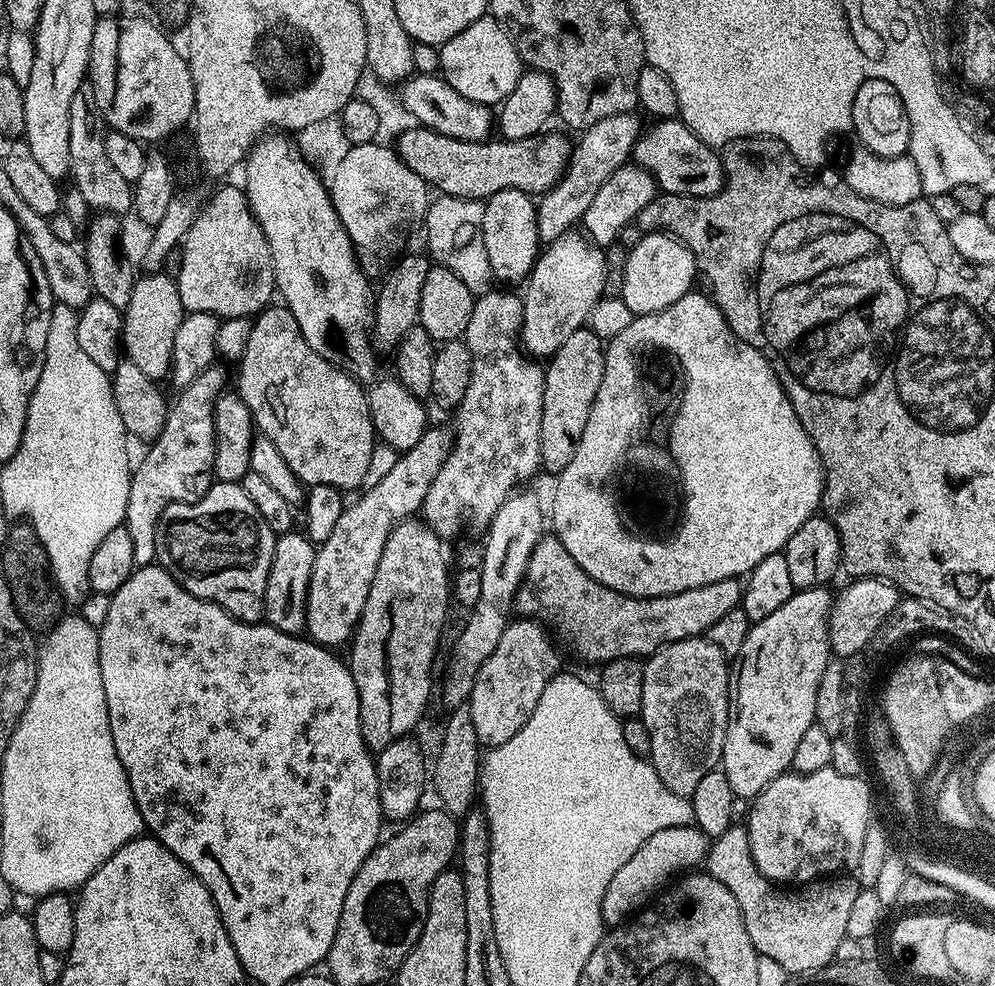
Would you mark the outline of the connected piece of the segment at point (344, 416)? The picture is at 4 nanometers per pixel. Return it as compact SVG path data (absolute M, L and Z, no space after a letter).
M287 306L276 307L265 308L252 320L250 343L246 345L246 354L242 354L238 361L240 373L236 376L235 391L240 393L242 402L246 402L259 435L270 438L270 442L278 446L282 458L286 458L286 466L294 470L301 484L321 484L341 490L359 489L369 469L371 451L378 443L367 391L359 380L322 358L322 354L306 342L294 314Z

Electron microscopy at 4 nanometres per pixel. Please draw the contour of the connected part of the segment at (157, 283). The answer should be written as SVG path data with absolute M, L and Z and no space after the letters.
M160 270L151 274L141 275L134 286L134 294L130 294L128 307L123 309L124 339L122 341L123 355L146 378L160 382L169 375L172 366L172 351L174 350L174 334L178 334L178 326L182 326L186 315L175 279L171 275L163 276Z

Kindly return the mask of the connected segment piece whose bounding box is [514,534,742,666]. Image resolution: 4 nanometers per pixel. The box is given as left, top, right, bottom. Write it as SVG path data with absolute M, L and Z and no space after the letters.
M545 534L530 558L528 574L516 592L514 608L524 618L534 614L558 640L560 635L559 643L565 649L572 648L578 659L600 666L623 656L647 658L667 644L689 640L692 636L703 637L718 618L741 607L741 600L739 579L710 582L701 588L682 590L677 596L641 598L602 588L570 558L570 550L555 535Z

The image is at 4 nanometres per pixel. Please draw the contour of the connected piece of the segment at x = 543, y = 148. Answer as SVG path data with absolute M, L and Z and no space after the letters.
M413 126L395 137L394 147L402 162L406 162L406 166L410 166L410 170L414 170L414 174L423 178L437 193L483 202L507 188L543 194L564 177L574 144L571 139L568 141L558 133L550 132L521 140L489 138L466 142L429 128Z

